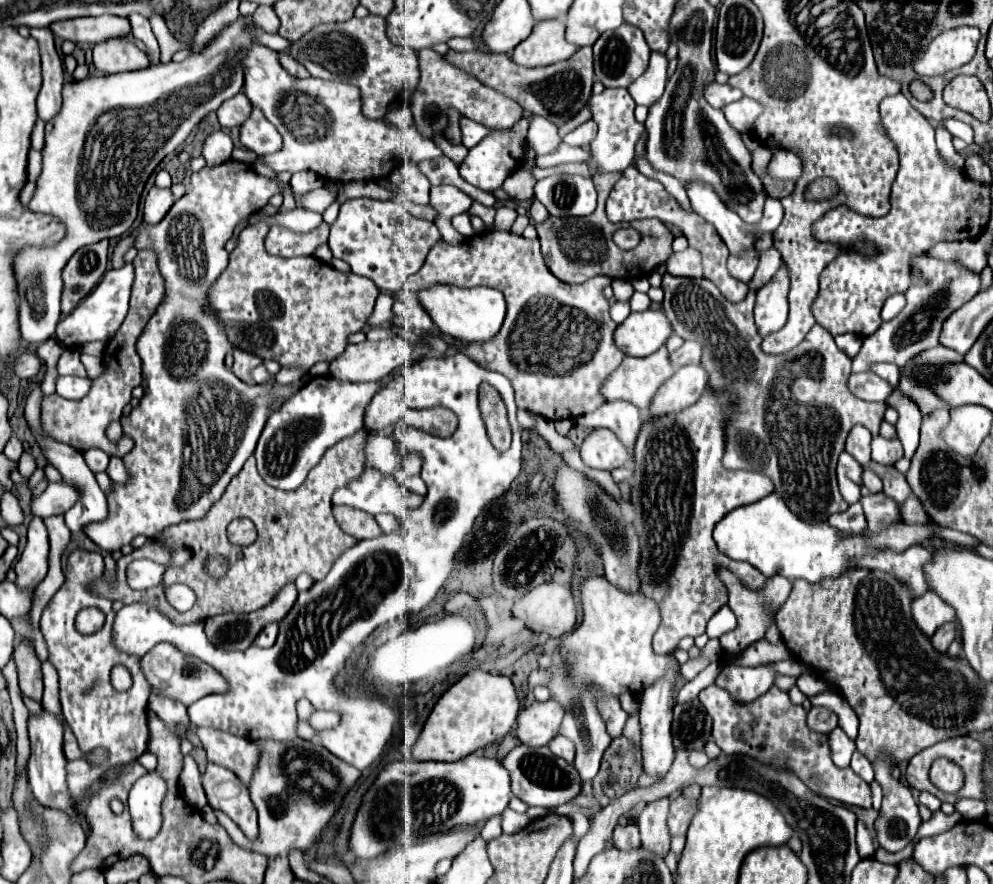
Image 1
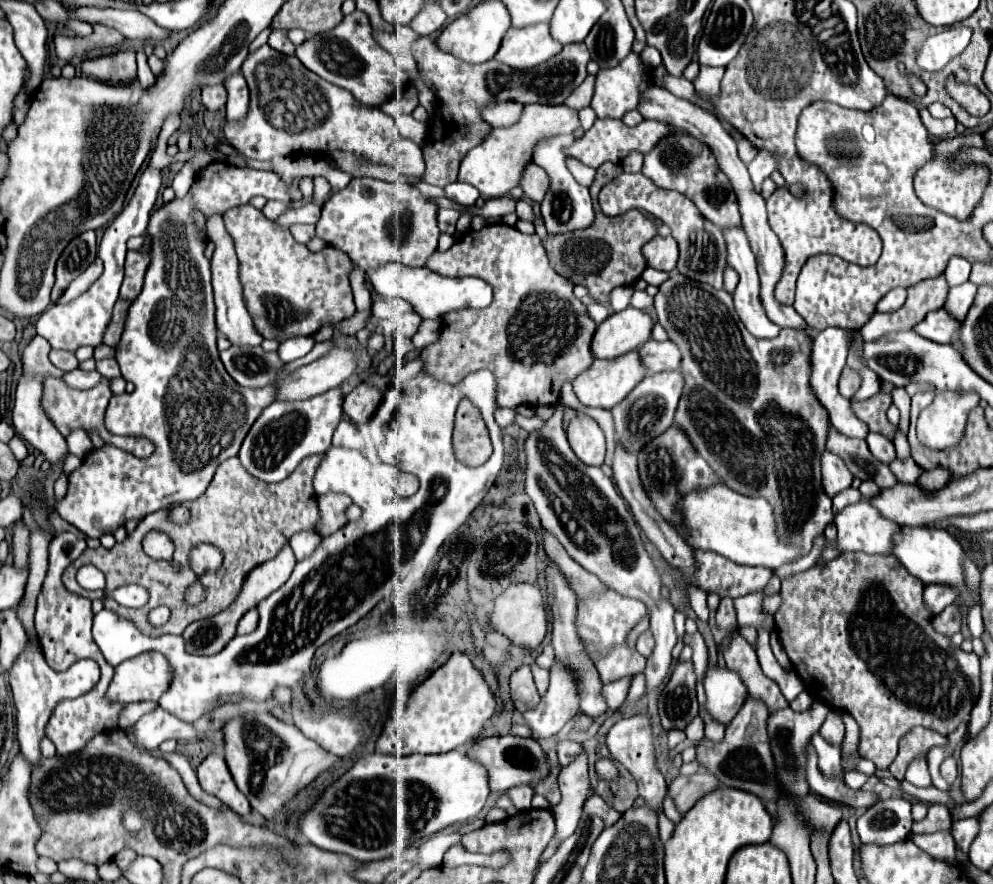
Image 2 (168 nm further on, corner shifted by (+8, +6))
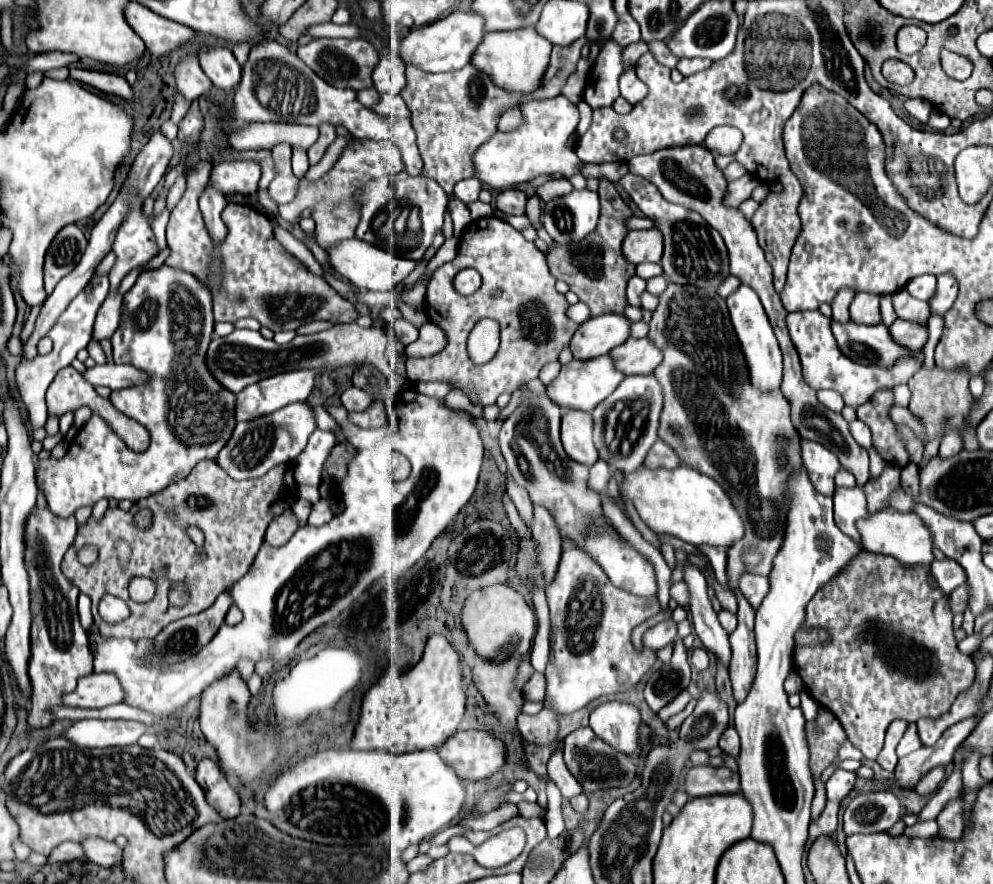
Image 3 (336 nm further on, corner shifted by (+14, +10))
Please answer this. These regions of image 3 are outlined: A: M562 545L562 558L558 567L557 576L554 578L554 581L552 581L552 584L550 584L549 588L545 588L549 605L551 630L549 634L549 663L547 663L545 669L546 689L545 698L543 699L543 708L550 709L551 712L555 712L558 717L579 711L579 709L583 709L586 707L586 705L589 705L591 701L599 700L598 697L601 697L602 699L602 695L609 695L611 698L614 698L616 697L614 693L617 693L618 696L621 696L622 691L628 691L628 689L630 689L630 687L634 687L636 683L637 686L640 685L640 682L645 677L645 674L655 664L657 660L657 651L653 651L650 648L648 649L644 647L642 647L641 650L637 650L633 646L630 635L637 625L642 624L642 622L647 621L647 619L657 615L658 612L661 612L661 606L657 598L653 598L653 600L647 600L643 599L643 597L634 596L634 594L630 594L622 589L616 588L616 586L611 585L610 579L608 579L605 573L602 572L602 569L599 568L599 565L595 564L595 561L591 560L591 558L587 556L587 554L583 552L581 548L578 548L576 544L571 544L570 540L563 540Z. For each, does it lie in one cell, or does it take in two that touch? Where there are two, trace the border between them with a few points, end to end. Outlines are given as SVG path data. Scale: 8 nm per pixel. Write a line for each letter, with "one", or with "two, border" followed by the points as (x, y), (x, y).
A: one

